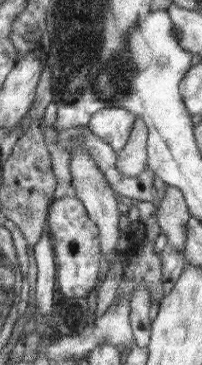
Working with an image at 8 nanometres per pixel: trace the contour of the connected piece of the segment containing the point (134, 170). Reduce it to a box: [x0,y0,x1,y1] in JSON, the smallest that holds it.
[118,115,150,177]

